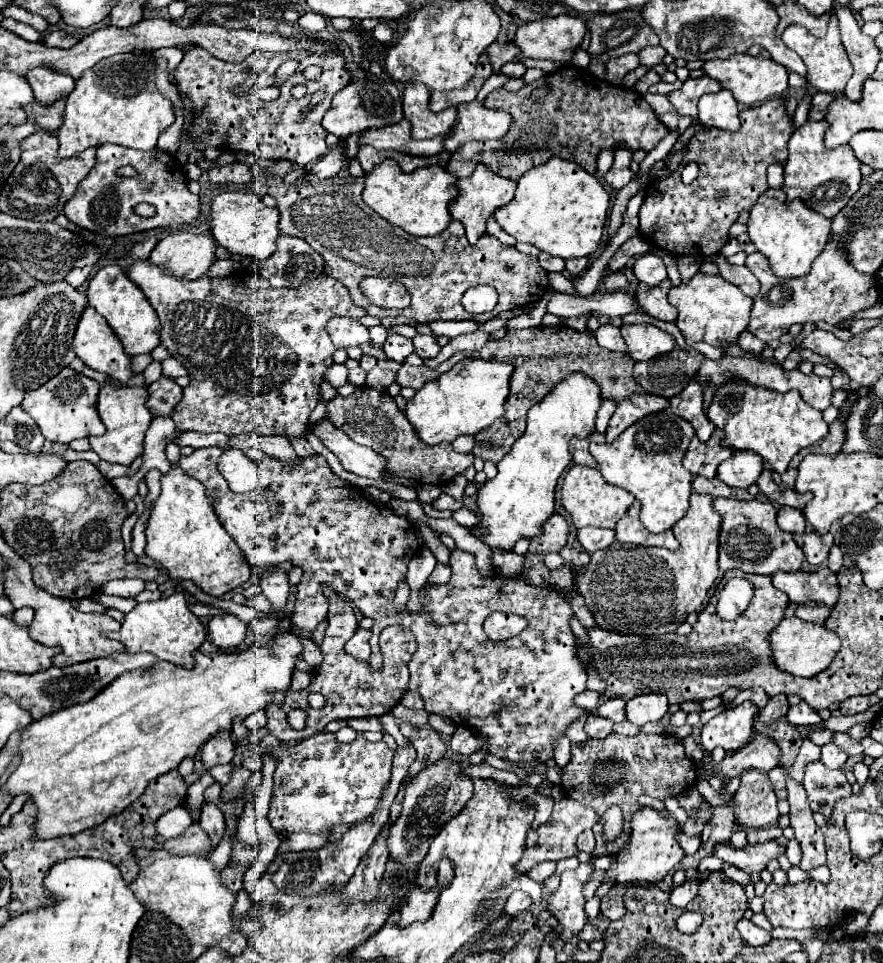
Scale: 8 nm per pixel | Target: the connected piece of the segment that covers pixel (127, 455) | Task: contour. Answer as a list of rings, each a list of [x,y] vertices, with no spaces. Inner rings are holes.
[[[113,381],[101,385],[97,395],[97,413],[107,427],[105,435],[101,437],[89,437],[91,449],[109,463],[121,463],[131,465],[137,455],[143,453],[143,439],[145,431],[149,427],[149,409],[147,409],[149,393],[145,387],[129,387],[129,385],[115,385]]]

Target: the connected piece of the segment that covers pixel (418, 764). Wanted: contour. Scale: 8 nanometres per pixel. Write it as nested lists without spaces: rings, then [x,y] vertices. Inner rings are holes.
[[[399,723],[399,729],[403,733],[405,739],[409,739],[415,749],[417,749],[417,759],[413,761],[411,769],[409,769],[409,775],[417,775],[423,767],[427,767],[429,763],[441,759],[447,751],[447,745],[443,741],[443,737],[431,729],[431,727],[415,727],[415,725],[409,725],[409,723]]]

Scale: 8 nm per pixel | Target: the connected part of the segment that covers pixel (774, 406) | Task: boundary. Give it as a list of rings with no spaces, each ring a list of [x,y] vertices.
[[[731,377],[713,395],[707,417],[715,427],[723,429],[723,445],[733,449],[751,449],[759,453],[777,473],[783,473],[795,453],[803,447],[815,445],[829,433],[829,425],[823,421],[823,413],[807,405],[797,391],[777,393],[773,389],[761,389]]]

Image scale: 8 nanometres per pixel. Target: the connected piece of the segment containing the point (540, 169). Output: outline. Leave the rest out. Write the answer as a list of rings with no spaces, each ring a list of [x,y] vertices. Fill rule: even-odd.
[[[553,157],[543,165],[529,169],[519,181],[511,203],[495,211],[497,223],[515,237],[535,245],[539,251],[561,259],[593,255],[601,243],[607,221],[609,195],[601,181],[589,175],[581,165]]]

